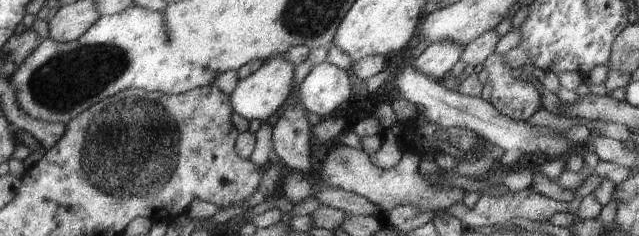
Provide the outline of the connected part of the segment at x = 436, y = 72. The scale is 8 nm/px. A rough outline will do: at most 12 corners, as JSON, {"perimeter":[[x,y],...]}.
{"perimeter":[[436,40],[412,64],[440,81],[461,59],[463,45]]}

